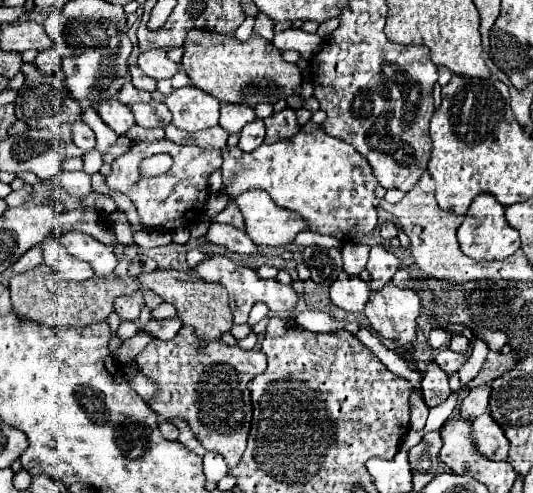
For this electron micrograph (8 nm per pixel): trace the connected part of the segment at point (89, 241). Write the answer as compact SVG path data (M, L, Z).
M66 232L62 234L60 242L72 256L76 256L78 260L86 260L94 268L98 278L110 276L118 264L114 250L108 244L96 242L90 234Z

